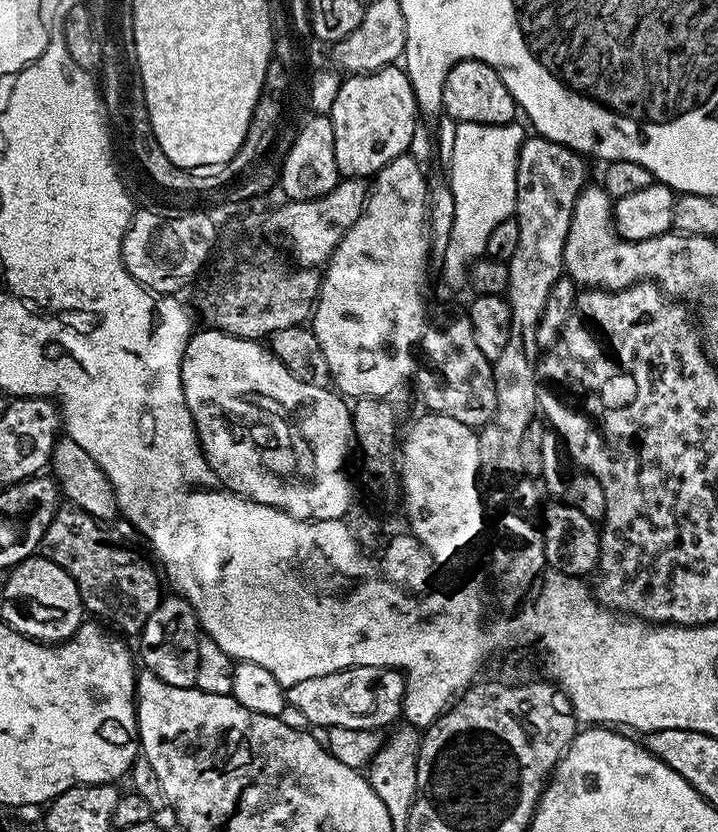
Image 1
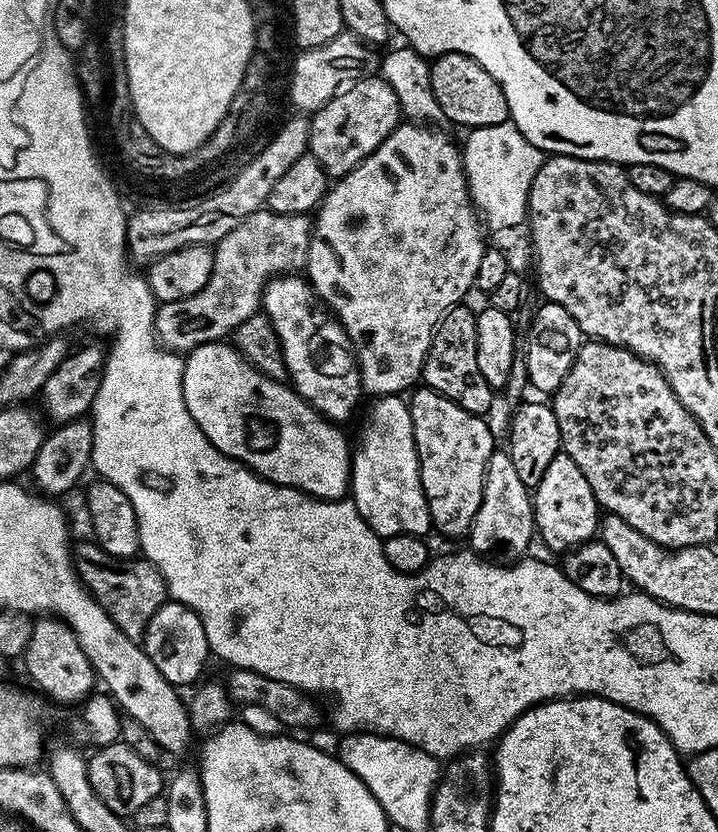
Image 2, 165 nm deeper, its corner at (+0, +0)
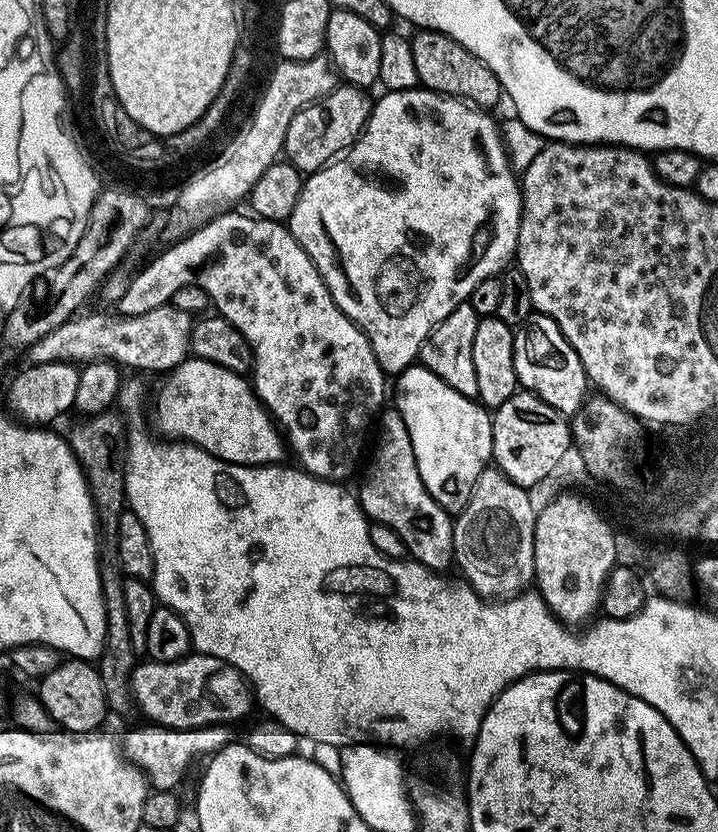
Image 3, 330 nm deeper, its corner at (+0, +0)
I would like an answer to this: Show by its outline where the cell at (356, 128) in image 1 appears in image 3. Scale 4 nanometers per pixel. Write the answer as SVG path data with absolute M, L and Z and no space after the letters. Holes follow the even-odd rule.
M341 83L330 94L298 110L286 129L283 155L287 163L302 174L311 174L347 152L359 140L372 113L373 101L368 100L368 95L363 88Z

